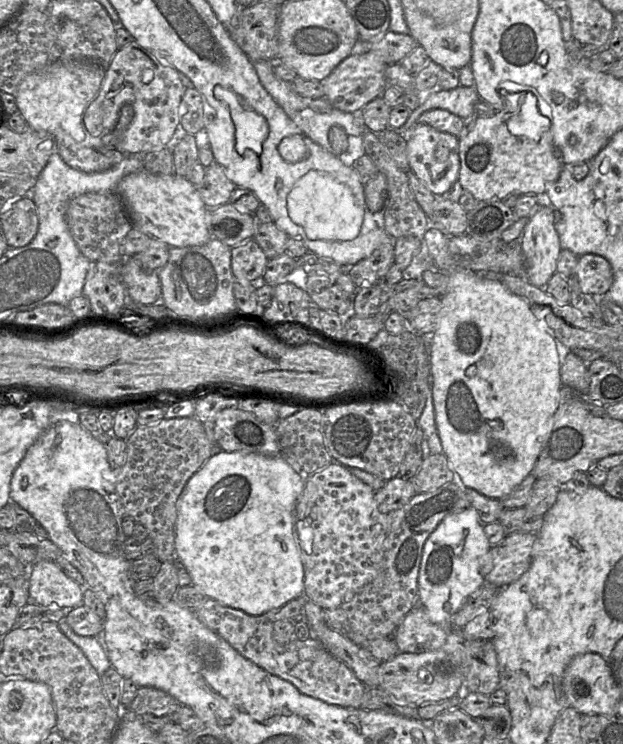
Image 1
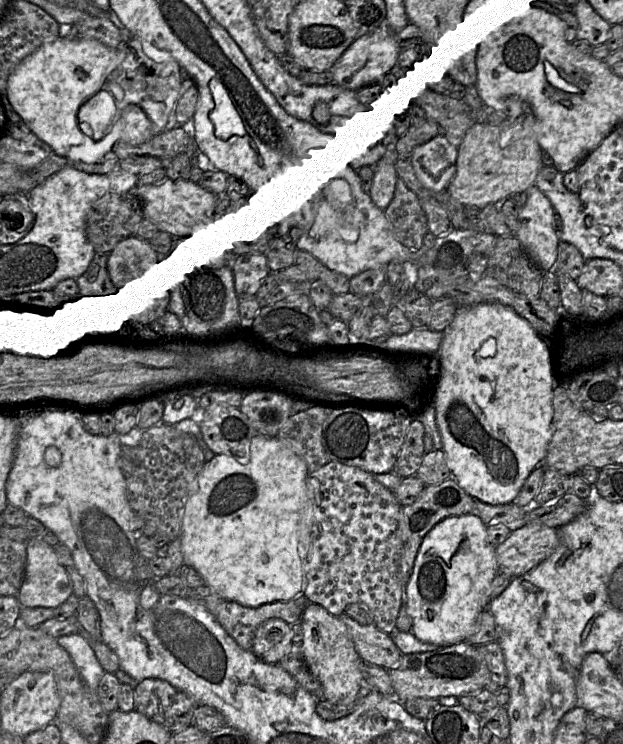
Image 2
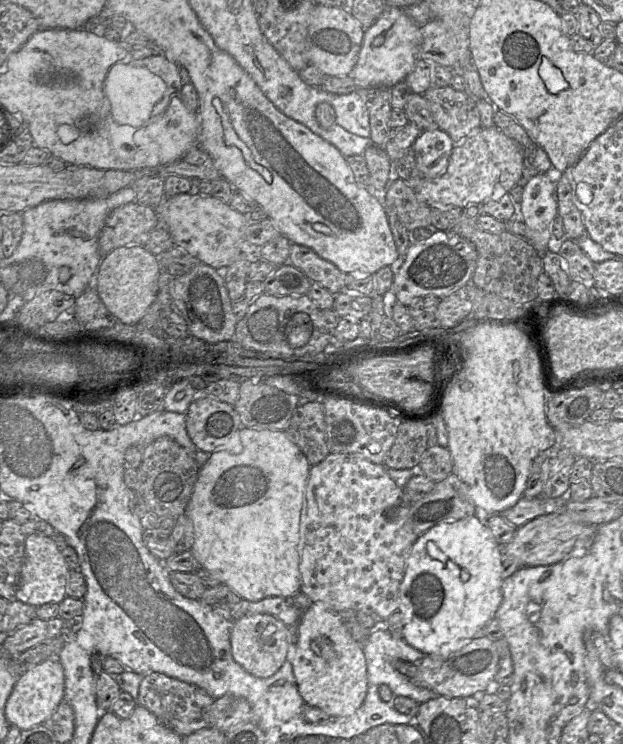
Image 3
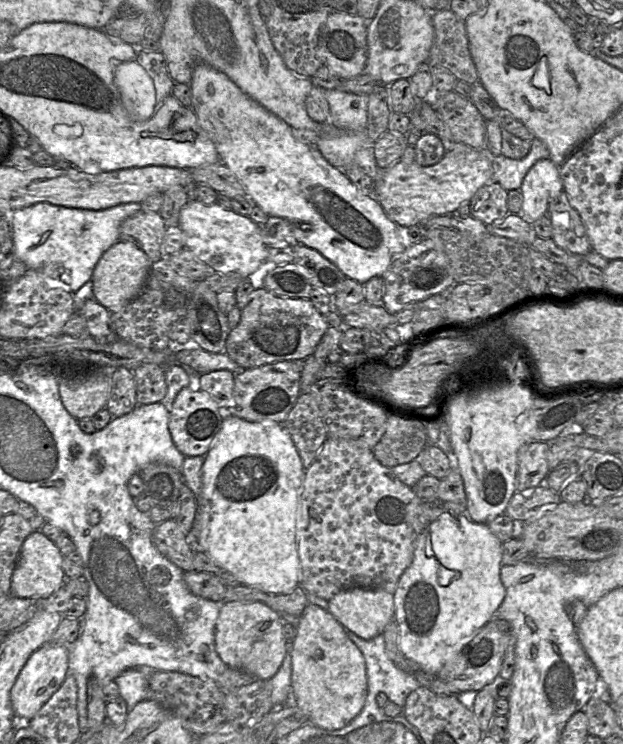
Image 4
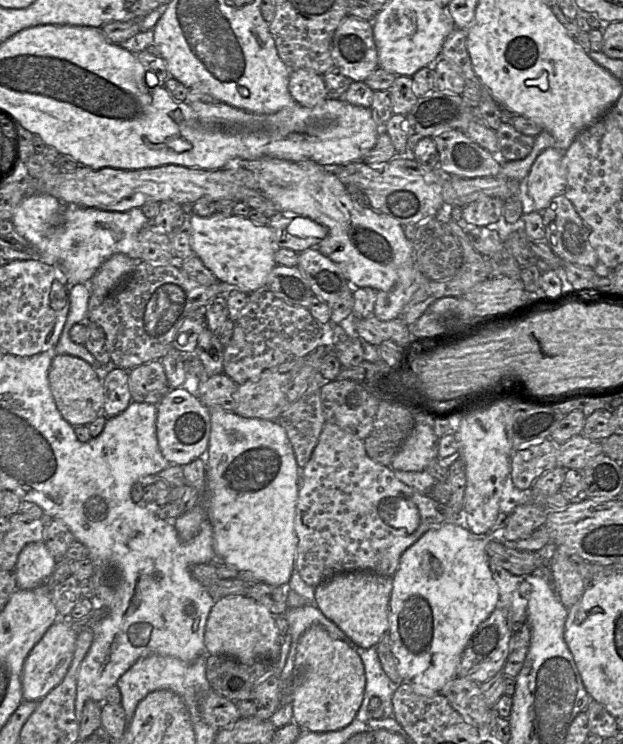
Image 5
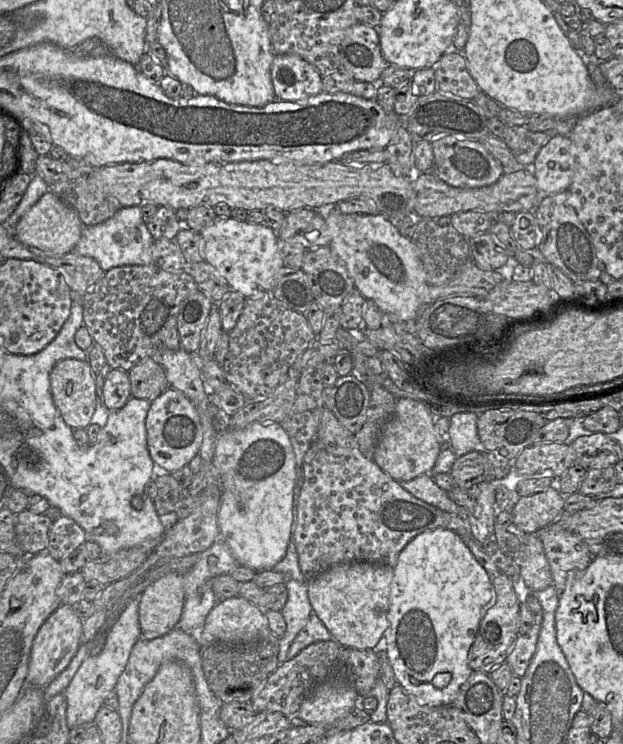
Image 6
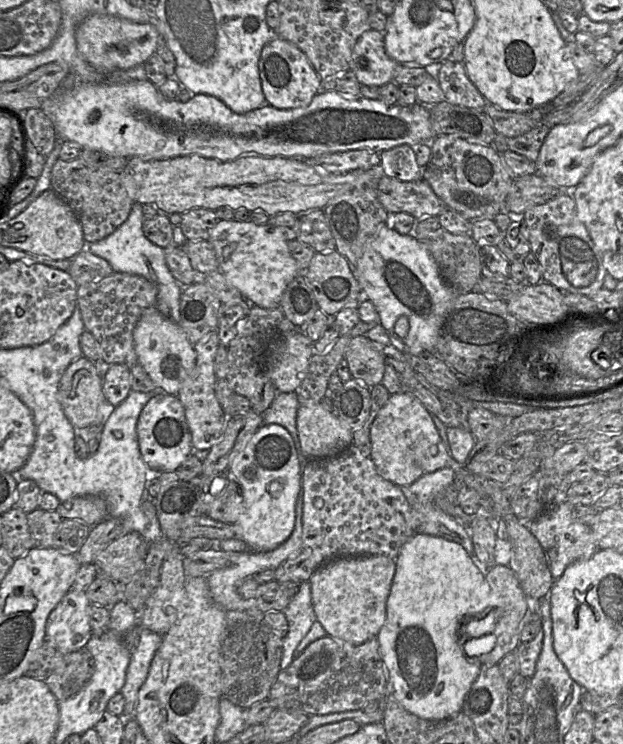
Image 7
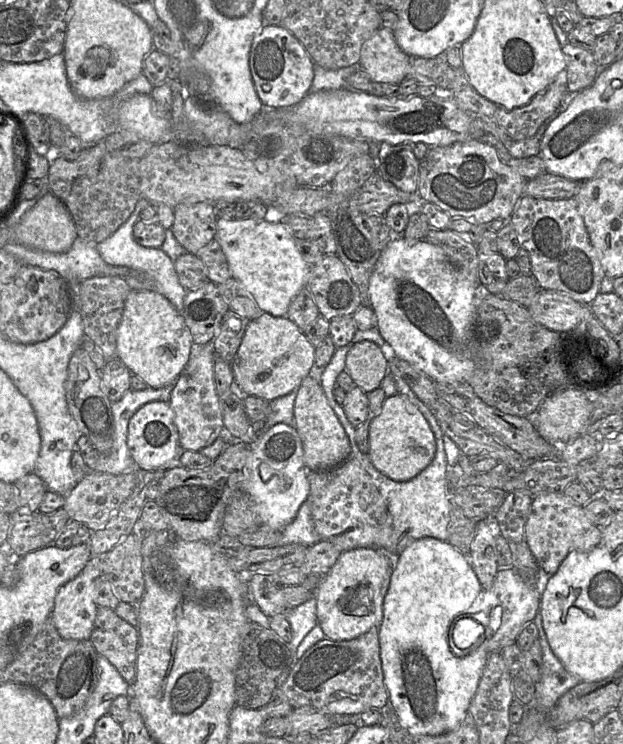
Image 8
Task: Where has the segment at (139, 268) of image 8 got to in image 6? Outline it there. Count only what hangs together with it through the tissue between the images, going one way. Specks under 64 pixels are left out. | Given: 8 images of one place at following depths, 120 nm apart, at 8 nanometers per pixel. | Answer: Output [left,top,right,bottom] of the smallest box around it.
[74,206,154,272]

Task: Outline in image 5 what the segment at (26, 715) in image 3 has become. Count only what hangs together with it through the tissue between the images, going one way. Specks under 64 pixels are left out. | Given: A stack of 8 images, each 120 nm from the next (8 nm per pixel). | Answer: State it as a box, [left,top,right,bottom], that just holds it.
[21,618,78,701]

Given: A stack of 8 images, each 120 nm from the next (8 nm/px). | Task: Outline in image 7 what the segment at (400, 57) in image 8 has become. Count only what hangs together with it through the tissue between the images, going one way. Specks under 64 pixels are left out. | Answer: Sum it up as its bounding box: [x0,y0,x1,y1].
[350,31,397,87]

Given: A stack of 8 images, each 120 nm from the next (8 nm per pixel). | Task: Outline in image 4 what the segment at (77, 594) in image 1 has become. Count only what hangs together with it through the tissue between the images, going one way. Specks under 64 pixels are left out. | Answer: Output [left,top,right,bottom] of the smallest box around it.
[11,530,66,599]

